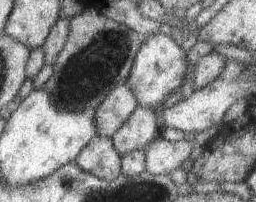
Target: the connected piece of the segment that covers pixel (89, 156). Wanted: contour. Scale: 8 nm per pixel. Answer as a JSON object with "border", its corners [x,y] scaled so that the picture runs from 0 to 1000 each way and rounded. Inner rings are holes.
{"border":[[[379,673],[297,777],[293,812],[398,896],[445,896],[480,861],[469,787],[441,698]]]}

